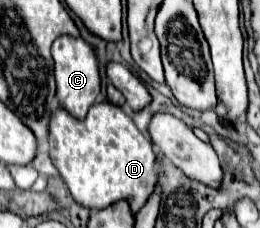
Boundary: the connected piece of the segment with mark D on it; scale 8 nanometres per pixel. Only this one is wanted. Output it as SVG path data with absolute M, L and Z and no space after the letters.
M111 102L93 104L83 120L57 108L49 122L49 156L73 198L87 208L105 208L115 200L129 198L133 212L137 212L157 180L151 140L135 126L133 118Z

